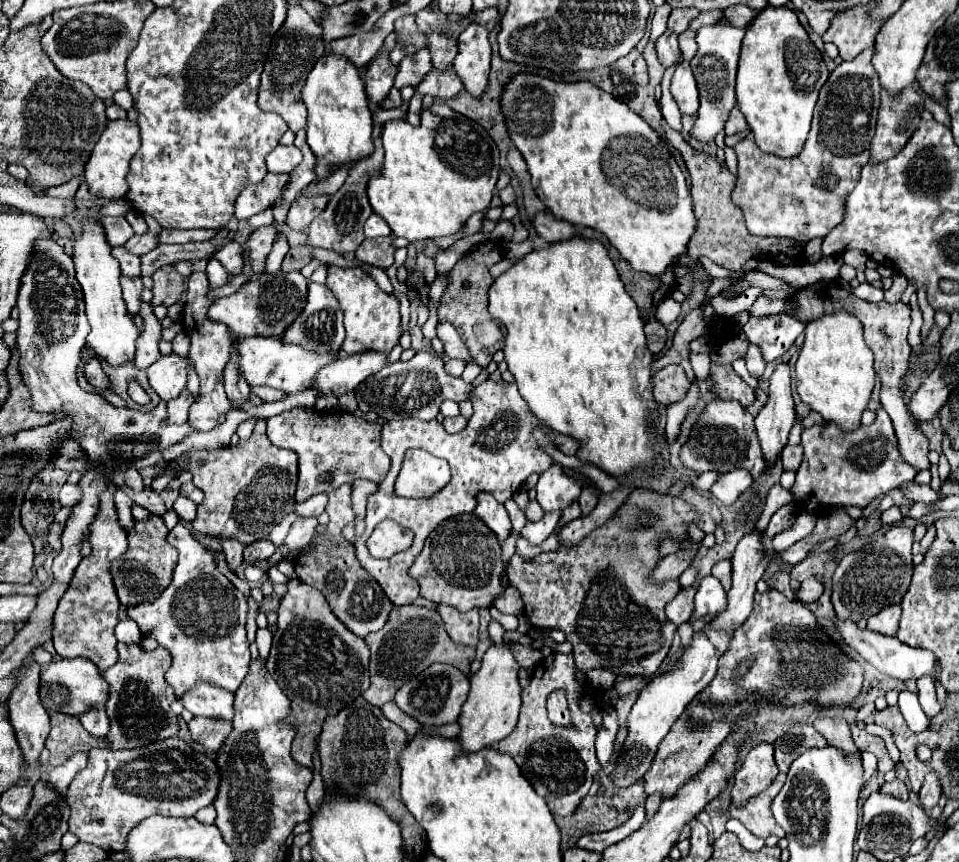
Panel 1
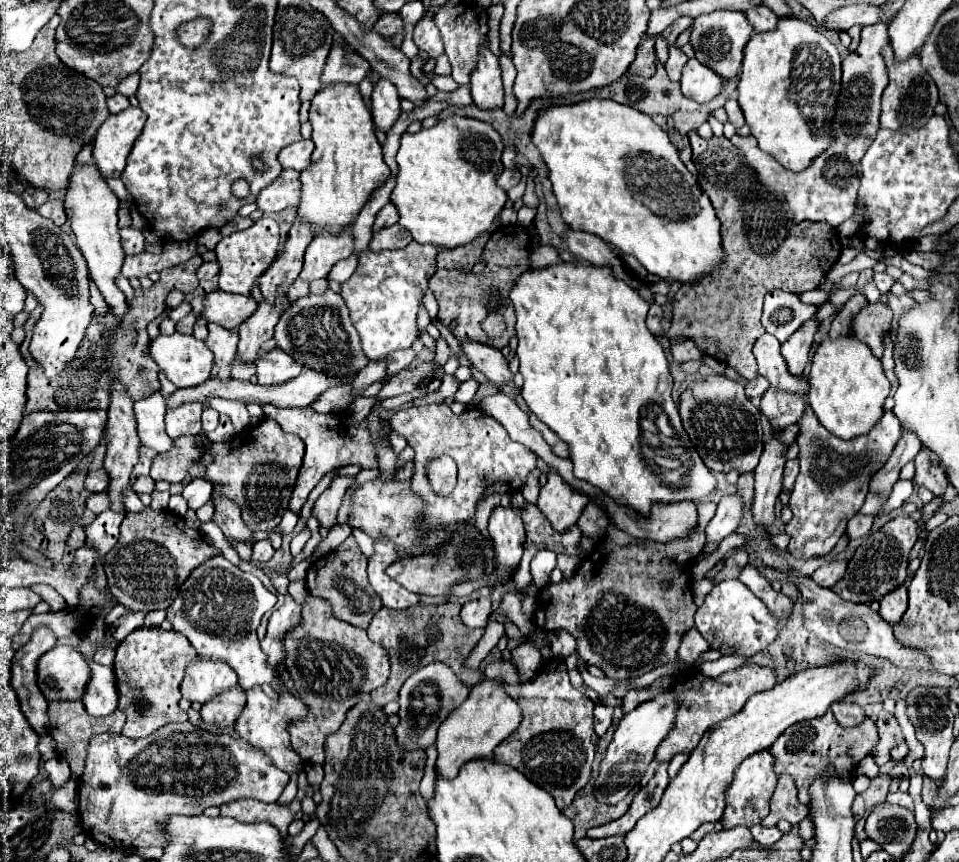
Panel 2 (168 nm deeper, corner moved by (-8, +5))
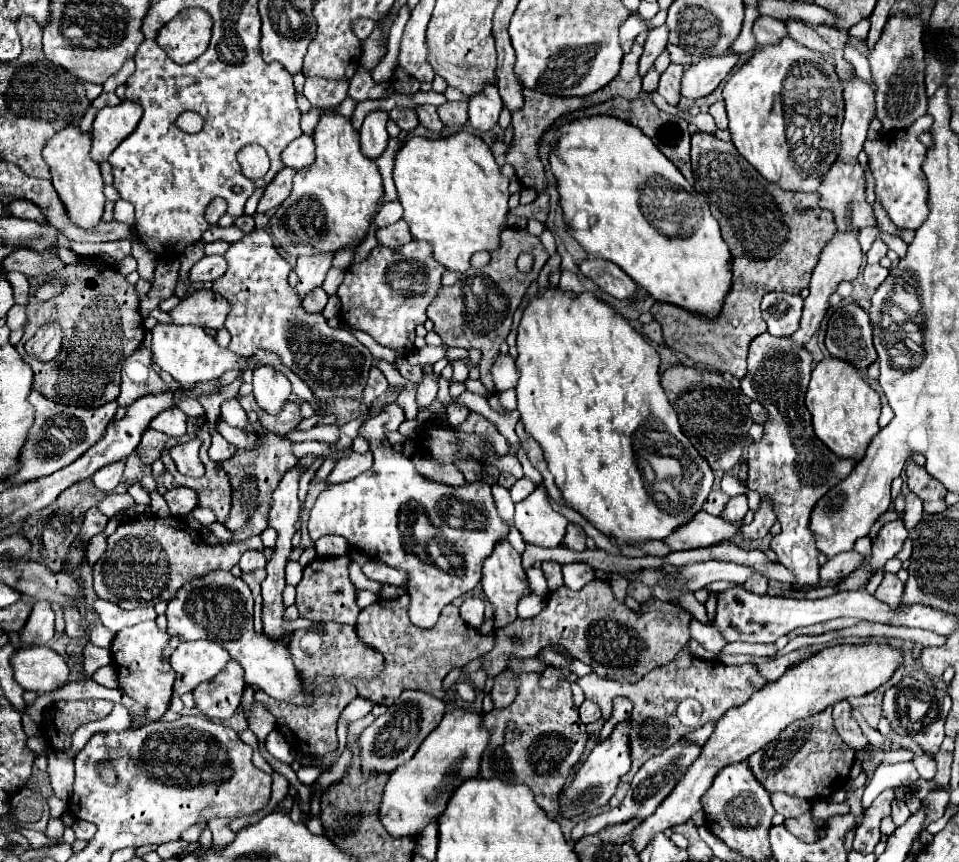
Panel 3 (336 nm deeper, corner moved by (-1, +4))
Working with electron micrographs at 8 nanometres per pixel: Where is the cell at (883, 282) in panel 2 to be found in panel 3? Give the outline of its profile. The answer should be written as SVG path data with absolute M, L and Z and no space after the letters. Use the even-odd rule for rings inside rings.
M868 264L864 268L864 284L872 290L876 290L888 276L888 268L882 268L880 264Z

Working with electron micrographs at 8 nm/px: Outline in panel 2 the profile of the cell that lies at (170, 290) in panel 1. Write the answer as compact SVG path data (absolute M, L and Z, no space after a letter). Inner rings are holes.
M193 257L187 263L181 265L173 265L169 269L161 271L161 279L151 287L151 289L141 289L135 293L131 305L129 305L129 313L125 317L125 321L117 321L117 317L111 317L109 313L99 321L97 317L93 317L91 327L87 329L87 337L81 345L81 349L77 351L75 361L59 375L59 379L49 381L41 367L37 367L37 363L33 361L33 357L29 355L29 341L31 341L31 333L33 327L39 319L41 307L37 307L35 311L29 313L29 321L23 325L25 329L25 341L21 343L21 355L29 367L29 375L27 375L27 405L25 405L25 413L31 413L31 409L105 409L107 407L107 379L109 377L119 377L121 383L129 389L129 395L139 401L145 397L151 397L155 391L161 389L159 381L159 367L149 355L149 345L147 345L147 325L159 317L163 313L163 305L165 305L165 297L169 295L169 291L179 289L181 293L191 293L195 291L195 287L199 285L197 279L197 269L201 265L201 257Z

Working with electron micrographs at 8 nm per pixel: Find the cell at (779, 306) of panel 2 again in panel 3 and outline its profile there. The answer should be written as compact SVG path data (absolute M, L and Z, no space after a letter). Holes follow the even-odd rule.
M768 292L762 298L762 316L774 336L792 336L800 326L802 298L788 292Z

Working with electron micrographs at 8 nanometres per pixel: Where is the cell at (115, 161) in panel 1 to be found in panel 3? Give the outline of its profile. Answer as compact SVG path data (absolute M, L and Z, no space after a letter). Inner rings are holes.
M124 100L118 106L106 106L98 110L92 126L92 158L104 162L112 150L136 130L142 118L142 106Z

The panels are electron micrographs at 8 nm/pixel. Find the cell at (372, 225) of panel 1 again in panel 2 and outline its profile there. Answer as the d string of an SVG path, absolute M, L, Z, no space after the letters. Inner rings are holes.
M387 203L387 205L377 213L375 223L373 223L373 231L381 231L383 227L391 227L391 225L397 223L397 219L399 219L397 209L393 207L393 203Z

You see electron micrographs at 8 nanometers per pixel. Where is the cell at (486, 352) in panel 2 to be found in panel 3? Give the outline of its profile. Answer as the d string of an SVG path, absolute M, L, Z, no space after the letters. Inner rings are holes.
M500 354L498 360L492 366L492 376L494 376L494 386L496 386L498 392L514 388L516 382L518 382L516 360L510 358L508 354Z

